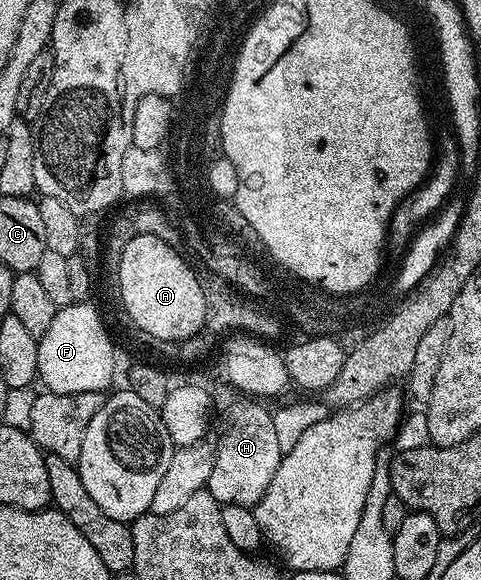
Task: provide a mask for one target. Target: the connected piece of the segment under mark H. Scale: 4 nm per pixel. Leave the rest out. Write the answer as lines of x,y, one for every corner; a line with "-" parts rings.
247,398
242,401
231,405
221,420
221,437
215,440
215,466
207,491
222,506
235,504
238,508
252,509
267,494
283,453
275,435
273,412
259,405
262,403

